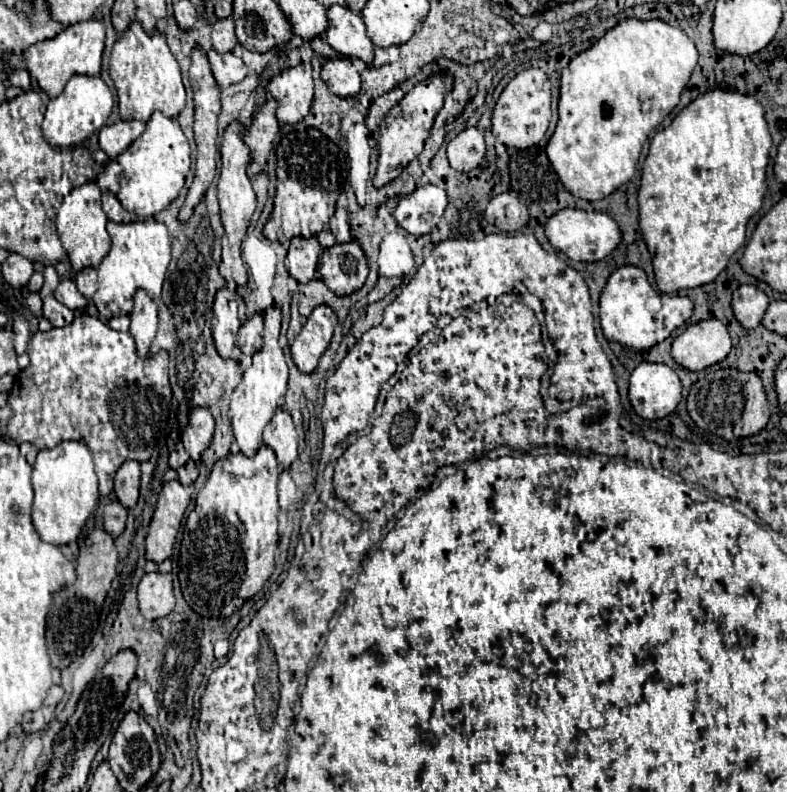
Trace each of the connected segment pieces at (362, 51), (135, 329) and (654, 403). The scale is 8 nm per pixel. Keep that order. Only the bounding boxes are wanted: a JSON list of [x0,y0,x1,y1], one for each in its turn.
[[326,5,374,65],[130,289,158,357],[630,361,682,419]]

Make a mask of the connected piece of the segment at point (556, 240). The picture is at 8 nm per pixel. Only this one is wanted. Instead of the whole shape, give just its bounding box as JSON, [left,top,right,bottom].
[546,209,622,263]

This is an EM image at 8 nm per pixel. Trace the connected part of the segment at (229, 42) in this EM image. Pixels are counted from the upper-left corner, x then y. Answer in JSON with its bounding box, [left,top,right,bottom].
[212,19,238,53]

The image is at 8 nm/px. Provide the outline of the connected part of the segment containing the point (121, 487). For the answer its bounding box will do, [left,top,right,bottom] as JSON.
[114,461,140,509]

